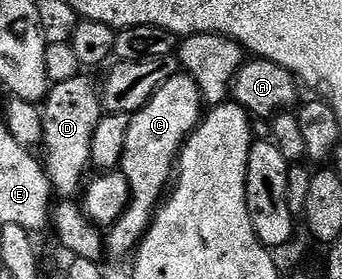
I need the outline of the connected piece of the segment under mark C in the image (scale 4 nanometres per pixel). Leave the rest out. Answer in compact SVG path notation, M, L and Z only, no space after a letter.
M181 71L162 84L140 111L131 114L119 165L120 171L128 179L130 205L117 223L107 230L104 247L108 255L110 253L120 259L126 255L128 257L137 248L171 182L178 154L203 116L202 93L195 81Z

